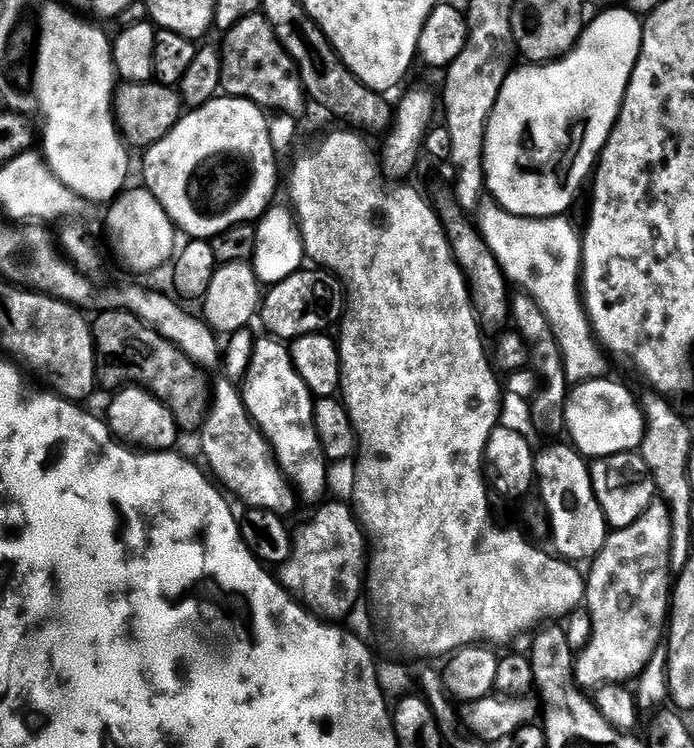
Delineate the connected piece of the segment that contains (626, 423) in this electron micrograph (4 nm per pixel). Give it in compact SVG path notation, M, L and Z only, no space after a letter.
M604 377L577 383L569 391L562 409L565 429L572 436L571 443L582 456L590 460L608 457L610 454L637 451L641 447L646 434L647 418L637 395L634 396L628 387L612 379Z

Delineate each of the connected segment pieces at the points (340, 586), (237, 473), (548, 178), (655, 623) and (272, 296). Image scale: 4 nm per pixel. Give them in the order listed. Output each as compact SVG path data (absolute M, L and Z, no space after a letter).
M321 503L318 508L320 513L313 520L306 521L300 529L295 529L292 553L285 564L279 565L278 579L286 591L299 600L313 616L325 622L344 622L340 620L346 619L355 610L360 596L362 600L362 589L366 584L366 537L351 503L328 503Z
M220 378L219 380L217 384L216 381L214 384L208 420L198 433L200 448L208 459L207 467L211 475L233 497L236 495L244 503L245 509L265 508L271 512L283 513L284 508L292 508L298 504L298 498L292 491L291 485L285 480L280 468L277 467L268 441L259 434L247 436L246 433L240 432L248 420L248 411L244 408L241 389L228 379Z
M621 6L612 8L609 12L604 12L601 16L596 16L587 21L586 27L577 42L567 56L547 63L525 63L525 68L521 66L513 67L508 73L506 82L494 102L494 110L488 119L486 134L484 135L484 183L487 191L496 203L501 204L507 212L515 216L533 216L539 220L544 220L547 216L564 216L567 208L576 200L576 195L580 192L580 187L584 183L589 183L594 169L597 167L600 153L604 151L606 142L610 138L612 128L616 125L616 119L620 117L620 111L626 98L626 90L630 86L630 78L634 74L634 66L640 57L642 50L642 38L644 37L644 20L637 16L631 8Z
M660 498L653 499L650 505L637 520L625 528L617 528L609 531L605 538L605 544L601 548L595 559L591 561L592 573L589 571L586 576L586 607L592 616L592 637L589 638L588 645L583 652L579 653L574 660L574 680L581 689L588 690L593 686L599 686L605 683L628 682L628 679L639 677L641 672L650 662L651 655L655 648L662 644L666 636L666 625L670 619L670 601L672 599L672 590L674 587L674 561L672 552L672 511L668 504Z
M327 270L316 271L320 272L298 271L263 293L259 314L264 324L263 331L269 337L291 342L311 332L324 332L328 319L336 311L341 311L342 288L337 277Z

